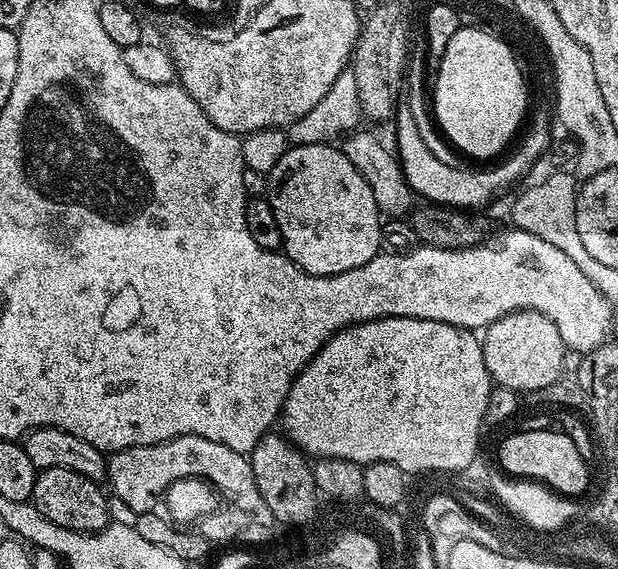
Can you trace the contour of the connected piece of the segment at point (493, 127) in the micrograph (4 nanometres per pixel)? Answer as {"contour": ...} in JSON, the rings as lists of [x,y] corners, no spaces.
{"contour":[[[478,26],[465,27],[449,40],[441,68],[433,74],[433,117],[456,151],[464,150],[475,158],[502,155],[508,149],[507,141],[516,137],[515,129],[524,125],[529,86],[521,82],[516,55],[500,35]]]}

